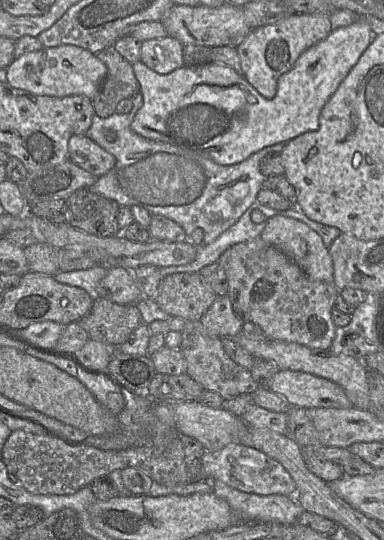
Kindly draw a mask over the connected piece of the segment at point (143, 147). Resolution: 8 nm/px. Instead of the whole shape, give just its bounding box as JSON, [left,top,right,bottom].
[86,96,342,276]

